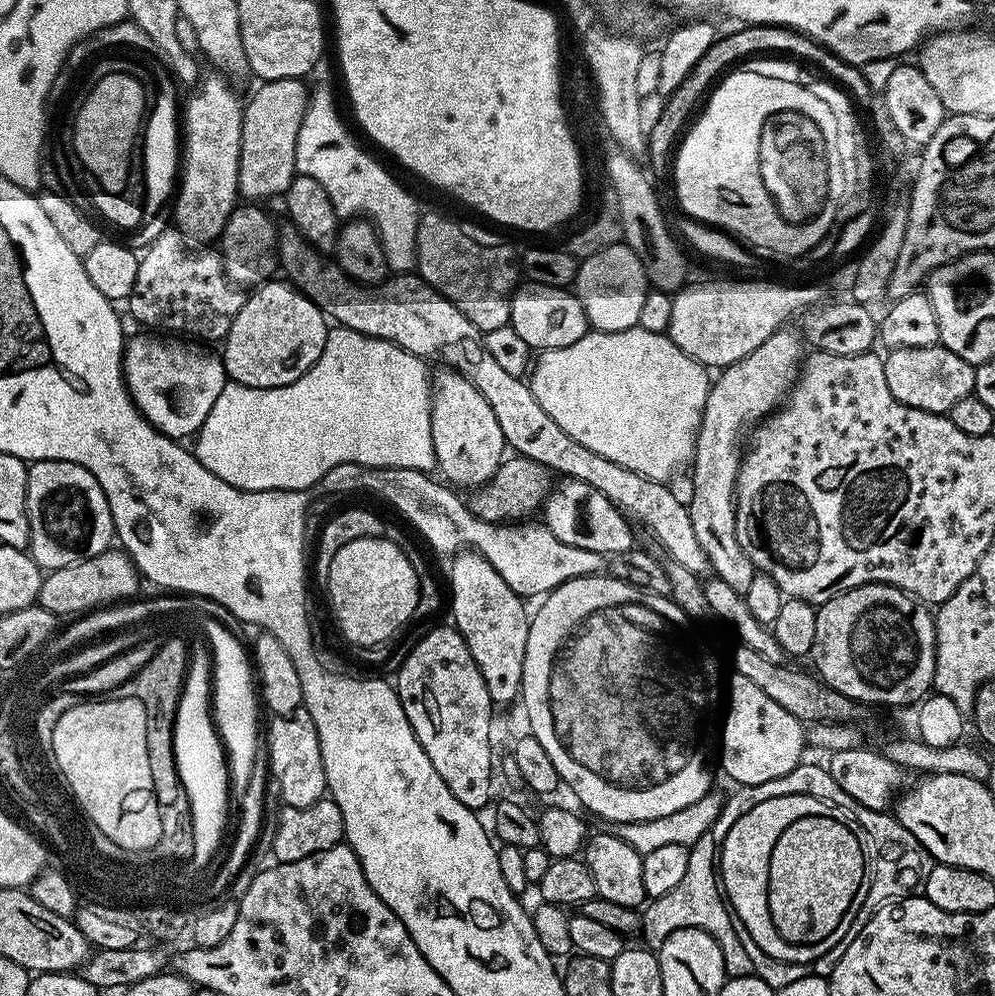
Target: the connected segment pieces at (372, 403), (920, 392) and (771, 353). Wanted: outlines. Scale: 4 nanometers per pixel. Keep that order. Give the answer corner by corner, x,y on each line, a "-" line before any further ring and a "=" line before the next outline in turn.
332,326
328,329
326,346
322,346
322,354
298,382
290,382
290,386
278,386
277,388
251,388
245,384
230,382
218,394
218,402
214,402
214,410
206,414
206,422
201,426
195,437
194,455
196,459
210,470
210,474
218,474
222,482
230,482
232,488
241,488
247,492
265,492
275,488
285,488
291,492
308,490
319,485
322,474
326,470
334,470
334,466
346,463
360,463
370,468
384,467
410,467
414,470
431,473
436,468
436,455
434,454
434,438
432,437
432,426
430,414
432,413
432,381
430,379
429,365
421,360
419,356
402,350
398,345
391,344
388,340
379,340
358,334
349,328
=
943,344
934,346
914,346
913,348
894,348
884,356
886,370
886,386
890,386
890,394
899,404
910,406
914,410
939,412
947,414
954,402
973,395
976,391
974,378
976,369
954,350
=
781,326
762,346
723,369
717,375
720,377
711,381
690,463
692,497
687,497
686,503
694,535
702,550
706,550
709,569
731,589
742,593
750,590
750,582
754,582
758,574
742,546
738,546
736,537
736,479
740,473
742,441
749,430
785,403
800,375
806,340
796,332

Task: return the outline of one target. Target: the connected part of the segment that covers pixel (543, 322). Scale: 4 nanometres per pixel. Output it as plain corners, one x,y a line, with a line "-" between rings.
531,282
521,283
516,291
512,293
512,305
510,306
508,323
511,328
518,330
522,342
526,342
528,347
533,350
571,346
590,331
586,310
582,310
582,302
577,298
575,291
568,288
542,286

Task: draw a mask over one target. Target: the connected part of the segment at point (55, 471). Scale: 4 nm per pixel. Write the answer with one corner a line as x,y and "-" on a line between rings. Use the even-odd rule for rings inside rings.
33,460
28,464
26,482
27,553
48,572
97,558
113,547
116,527
106,494
86,470
69,460

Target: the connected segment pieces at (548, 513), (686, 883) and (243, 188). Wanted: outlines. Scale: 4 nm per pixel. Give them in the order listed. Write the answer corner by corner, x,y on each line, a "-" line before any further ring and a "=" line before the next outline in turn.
565,479
557,483
544,502
542,523
562,542
572,547
581,547
582,550
621,554
631,552
634,548
633,525
625,513
614,507
610,498
606,498
606,494
598,494
594,486
586,486
586,482
=
707,832
692,845
690,862
686,866
686,875
683,876
682,882
678,882
678,886
674,886
670,894
662,894
647,901
642,912
643,943
649,949
659,950
666,938
674,934
674,930
697,928
710,934
710,938
718,942
718,950
722,950
724,959
725,977
750,976
753,975
751,962
746,950
742,948
741,939
738,938
736,922
732,905
724,892
724,882
720,879
720,853
711,841
711,833
=
303,79
266,80
252,97
247,97
240,139
239,195
245,201
265,202
271,196
283,197
290,182
298,174
298,130
302,130
306,97
310,92
304,83

